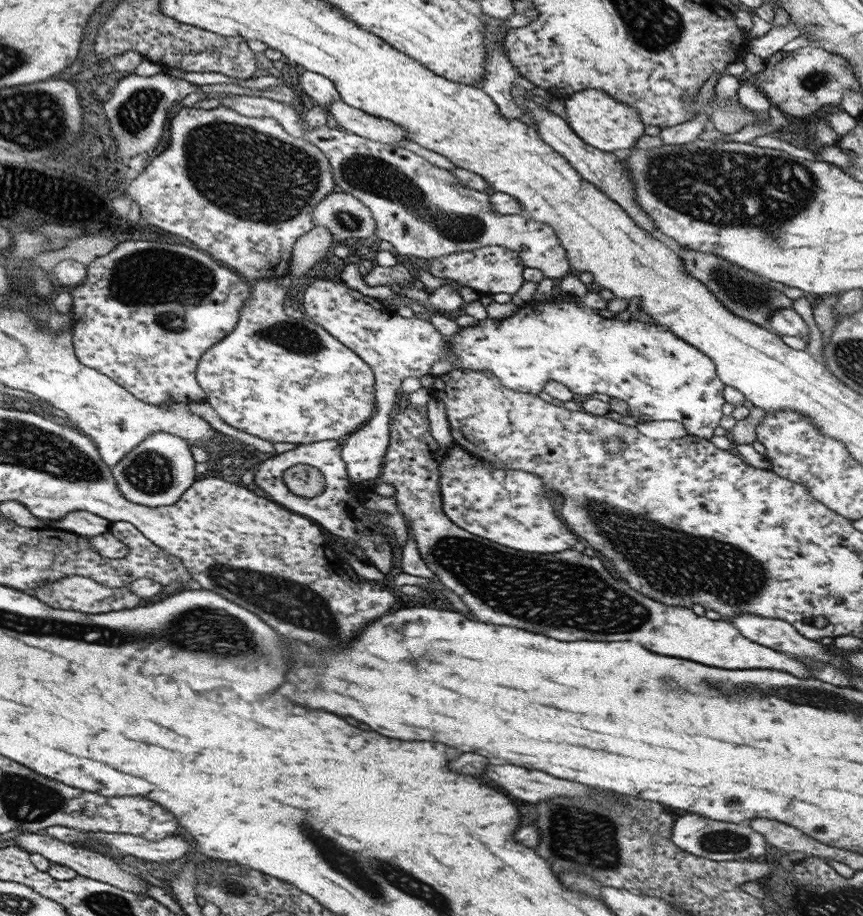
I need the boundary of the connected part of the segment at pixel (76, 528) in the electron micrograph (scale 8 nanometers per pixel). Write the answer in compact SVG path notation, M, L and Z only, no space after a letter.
M75 511L56 519L51 528L73 532L79 536L92 537L109 530L111 522L84 511Z

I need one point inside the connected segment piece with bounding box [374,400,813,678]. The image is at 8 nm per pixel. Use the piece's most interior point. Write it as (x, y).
(581, 600)

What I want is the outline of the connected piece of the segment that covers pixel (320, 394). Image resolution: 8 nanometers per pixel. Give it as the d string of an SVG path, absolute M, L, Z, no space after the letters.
M272 279L257 280L253 284L253 290L249 293L247 301L243 303L243 307L239 308L237 313L237 322L223 339L216 342L215 345L205 350L195 367L195 380L201 390L203 390L205 398L209 406L217 413L217 416L227 426L241 430L245 434L257 436L267 440L267 442L287 442L287 444L303 445L311 444L312 442L336 440L341 438L344 434L350 434L357 430L363 422L367 421L375 410L375 390L374 390L374 376L372 370L357 356L352 350L343 346L339 341L335 340L326 330L323 330L318 324L307 320L306 318L293 319L283 313L283 306L281 305L285 298L285 287L279 286L273 282Z

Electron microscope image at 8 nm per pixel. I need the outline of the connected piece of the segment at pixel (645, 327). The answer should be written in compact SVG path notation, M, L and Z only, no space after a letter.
M589 286L587 293L581 297L556 292L551 301L529 300L508 317L486 317L461 327L448 336L447 350L457 358L455 366L458 368L487 370L509 390L536 394L547 382L559 382L579 400L592 394L605 394L623 400L627 403L627 415L635 418L637 423L676 420L689 435L709 441L713 429L719 426L721 406L725 404L722 394L724 384L717 378L712 360L663 326L653 325L642 317L627 318L626 321L605 318L597 314L597 310L603 308L607 308L607 303L593 286Z

